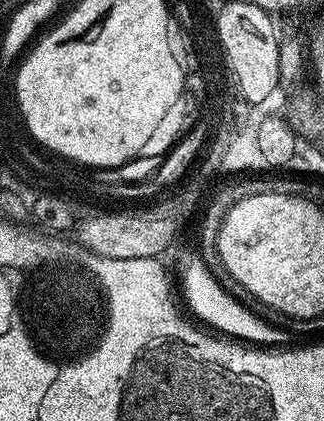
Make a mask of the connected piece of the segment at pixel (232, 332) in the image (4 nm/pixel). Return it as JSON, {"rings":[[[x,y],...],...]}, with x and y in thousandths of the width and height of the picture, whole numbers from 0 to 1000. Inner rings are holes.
{"rings":[[[568,589],[537,608],[531,629],[556,703],[577,739],[608,760],[623,760],[639,777],[713,805],[806,822],[852,827],[886,819],[895,793],[870,779],[852,779],[809,760],[747,720],[735,717],[685,677],[691,677],[642,637],[614,599],[614,591]]]}

